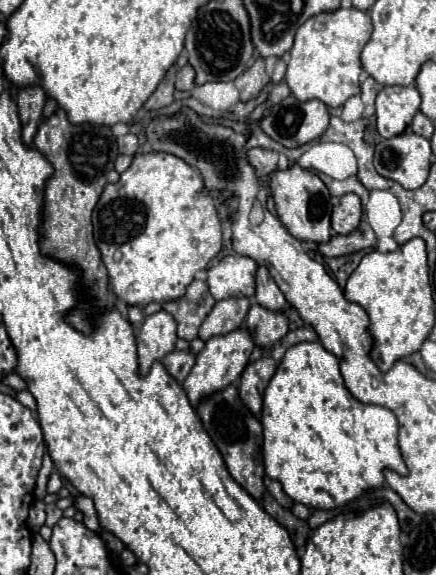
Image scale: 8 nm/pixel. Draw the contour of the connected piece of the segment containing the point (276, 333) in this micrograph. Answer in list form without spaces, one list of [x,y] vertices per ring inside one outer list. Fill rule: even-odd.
[[[255,302],[249,308],[245,326],[253,332],[255,344],[269,348],[289,332],[289,318],[281,310],[267,310]]]

